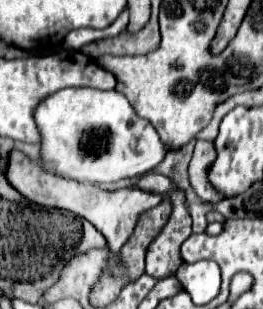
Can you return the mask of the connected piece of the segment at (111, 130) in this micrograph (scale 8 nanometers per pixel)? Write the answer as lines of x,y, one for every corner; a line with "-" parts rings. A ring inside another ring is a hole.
63,88
63,92
55,92
47,96
35,110
35,122
41,132
41,156
47,166
51,166
59,176
81,180
81,182
117,182
123,178
141,176
149,170
153,170
165,156
167,148
159,140
155,128
137,116
137,112
131,108
127,98
117,90
95,90
95,88
-
91,136
95,136
95,142
105,140
103,146
95,148
95,156
87,152
87,144
91,144

